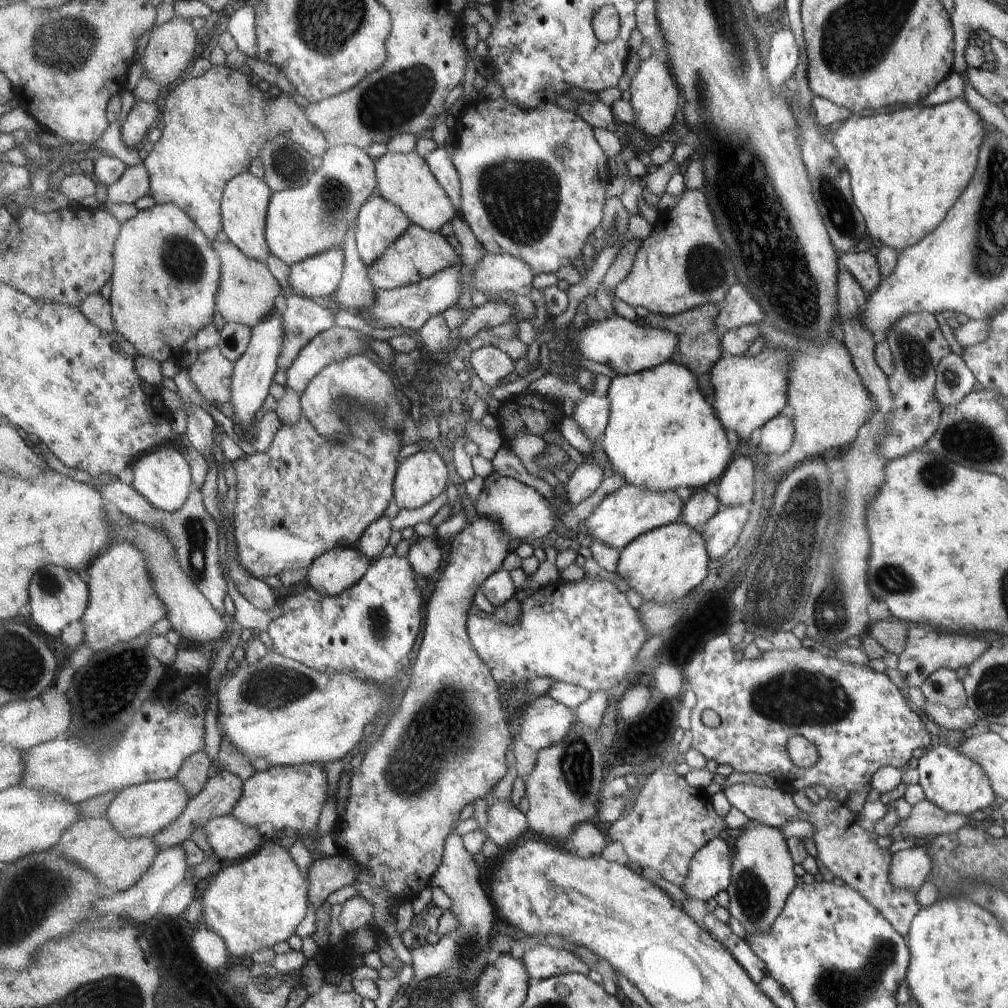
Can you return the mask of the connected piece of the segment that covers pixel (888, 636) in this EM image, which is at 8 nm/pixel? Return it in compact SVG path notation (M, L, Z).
M877 620L867 626L866 633L887 652L899 655L900 652L903 652L908 627L908 624L900 620Z

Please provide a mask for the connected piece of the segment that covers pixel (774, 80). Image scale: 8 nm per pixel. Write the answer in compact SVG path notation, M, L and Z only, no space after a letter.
M783 26L783 30L775 32L769 38L765 54L764 72L769 83L775 86L783 82L790 83L797 64L799 64L799 48L791 31Z

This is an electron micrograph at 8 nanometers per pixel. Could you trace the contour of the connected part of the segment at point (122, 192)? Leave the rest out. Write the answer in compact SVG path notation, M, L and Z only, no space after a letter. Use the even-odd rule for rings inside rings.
M139 164L127 168L123 178L107 189L106 198L113 204L134 205L151 193L149 170L145 164Z

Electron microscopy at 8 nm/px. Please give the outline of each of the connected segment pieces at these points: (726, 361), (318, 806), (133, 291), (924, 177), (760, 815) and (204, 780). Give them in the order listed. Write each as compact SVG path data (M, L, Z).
M762 346L755 356L722 355L710 371L709 384L713 388L712 403L719 424L745 440L755 428L761 428L785 408L787 352Z
M324 764L270 766L266 771L257 772L253 778L244 781L241 800L231 816L253 828L268 822L275 830L293 828L300 833L316 834L321 810L327 802L327 790L329 782Z
M159 204L122 224L115 249L115 270L111 281L109 303L111 320L117 326L116 332L125 336L138 349L139 355L152 358L158 363L171 358L183 358L183 346L197 338L197 334L213 322L216 310L216 295L222 276L219 254L211 242L176 204Z
M957 98L939 106L913 105L873 116L850 114L841 121L832 134L831 144L847 169L851 196L864 220L867 235L901 252L935 230L975 172L984 132L982 118L967 106L965 99Z
M734 782L720 787L727 802L748 820L773 828L782 828L787 821L799 820L800 810L791 801L790 792L753 784Z
M199 750L199 752L195 752L193 756L189 756L183 762L183 766L181 766L181 770L179 770L175 780L178 780L179 784L183 784L183 788L187 789L191 798L195 798L207 786L211 777L212 764L213 762L207 756L207 752Z

